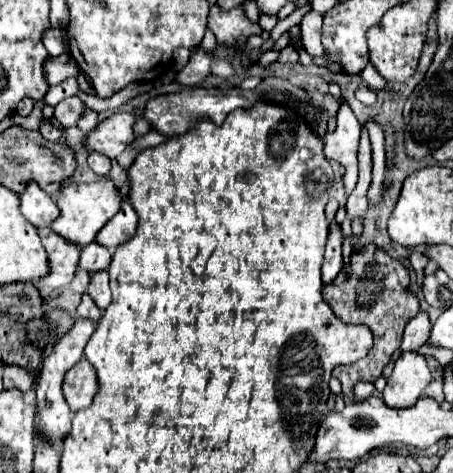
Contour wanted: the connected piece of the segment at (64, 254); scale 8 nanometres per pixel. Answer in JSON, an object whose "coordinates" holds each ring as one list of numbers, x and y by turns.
{"coordinates":[[41,232,41,238,43,238,43,246,47,250,47,260,49,260,49,272,45,278,41,278,41,286,49,286,49,288,61,288,61,286,67,286,73,276,75,276,75,268,77,268,77,262,79,262,79,250,73,250,73,246,67,246,67,242,63,242,63,238,59,238,55,232,49,232,47,236,43,236]]}

